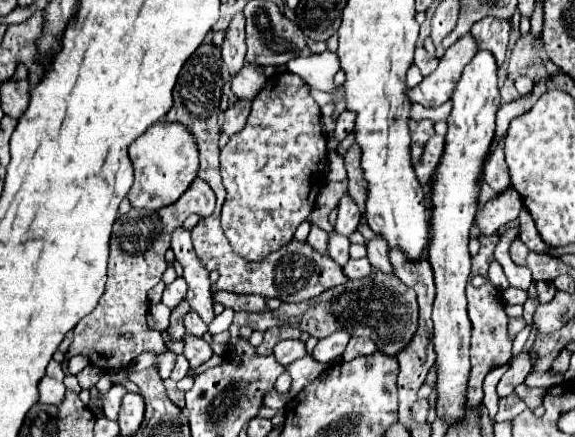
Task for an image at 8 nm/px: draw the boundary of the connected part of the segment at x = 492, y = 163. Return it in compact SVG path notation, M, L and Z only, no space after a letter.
M503 138L497 142L493 154L487 160L485 182L495 192L503 192L503 188L507 188L507 184L509 184L509 172L507 172L507 164L505 164L505 158L503 158Z

